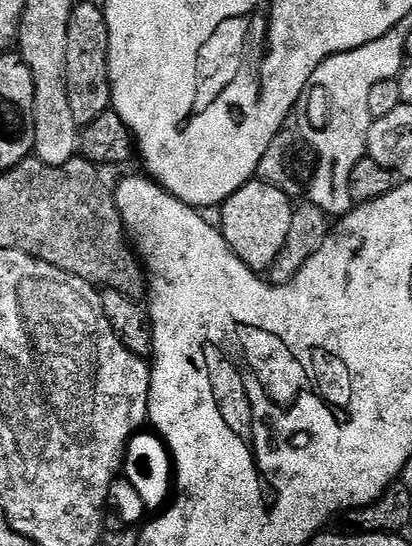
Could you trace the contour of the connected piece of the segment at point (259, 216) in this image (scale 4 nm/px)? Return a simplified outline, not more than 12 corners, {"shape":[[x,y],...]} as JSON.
{"shape":[[255,178],[220,205],[220,231],[265,273],[291,229],[291,197]]}

